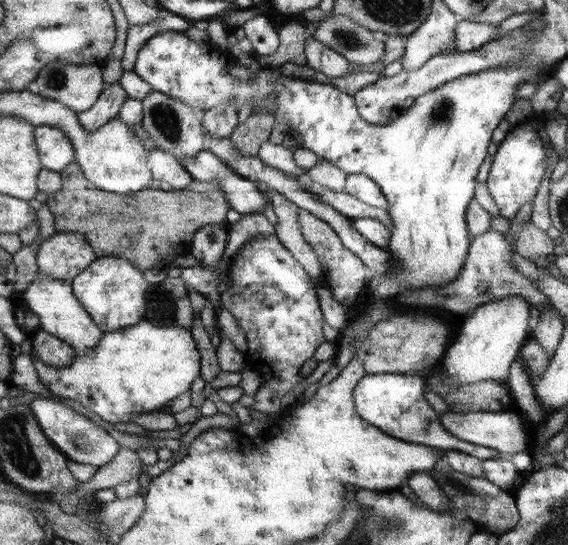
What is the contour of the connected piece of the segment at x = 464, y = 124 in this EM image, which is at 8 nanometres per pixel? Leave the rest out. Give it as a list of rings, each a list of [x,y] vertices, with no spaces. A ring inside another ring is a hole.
[[[169,31],[163,35],[156,34],[147,40],[139,49],[132,71],[152,85],[155,91],[204,112],[234,99],[238,107],[244,103],[251,103],[252,113],[256,113],[262,109],[264,97],[276,95],[276,104],[272,109],[277,120],[276,124],[283,122],[287,124],[289,131],[297,130],[297,134],[301,136],[301,149],[312,151],[346,174],[368,175],[380,185],[380,190],[384,192],[389,203],[386,210],[394,223],[393,227],[389,227],[391,237],[386,249],[394,257],[395,270],[383,276],[371,277],[361,299],[361,302],[365,302],[365,311],[358,319],[350,319],[348,326],[341,330],[335,363],[342,370],[355,357],[357,347],[352,343],[365,328],[371,329],[377,322],[409,309],[409,305],[403,305],[396,300],[398,293],[439,288],[461,273],[473,238],[468,232],[467,209],[473,201],[475,185],[478,184],[475,177],[479,173],[479,167],[483,165],[483,159],[487,157],[487,145],[491,143],[491,133],[505,117],[505,113],[513,107],[511,101],[517,99],[518,87],[535,76],[549,76],[547,69],[549,65],[541,67],[539,63],[531,67],[525,65],[497,67],[458,77],[416,97],[412,105],[399,114],[397,120],[385,125],[369,124],[360,115],[355,97],[340,91],[333,84],[308,82],[292,76],[285,77],[275,70],[265,68],[261,68],[259,73],[251,73],[251,69],[241,65],[231,50],[222,52],[211,43],[197,43],[197,40],[189,39],[183,32]]]

